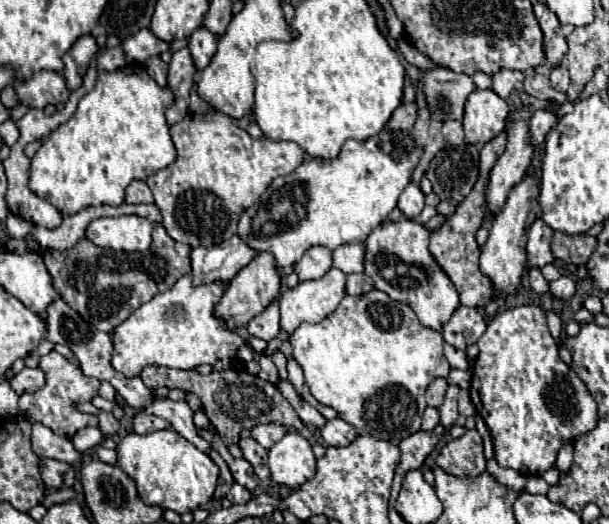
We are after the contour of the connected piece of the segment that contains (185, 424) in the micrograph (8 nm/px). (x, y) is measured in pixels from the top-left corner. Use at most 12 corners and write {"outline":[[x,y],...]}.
{"outline":[[155,399],[145,413],[167,419],[201,451],[209,443],[197,435],[185,401]]}

